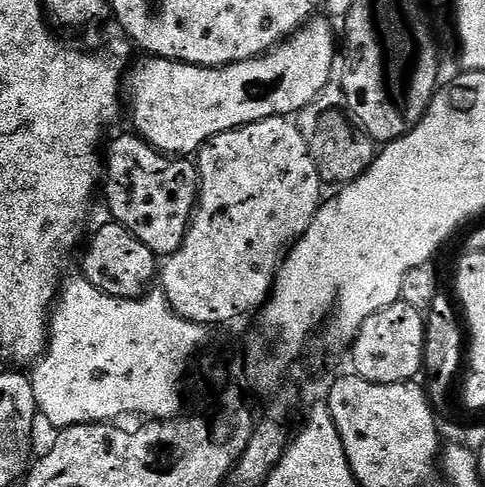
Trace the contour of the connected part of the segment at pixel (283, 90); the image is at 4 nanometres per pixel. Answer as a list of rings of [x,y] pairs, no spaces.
[[[320,18],[312,19],[310,22],[303,25],[298,32],[294,32],[292,36],[288,36],[283,43],[269,52],[264,52],[262,56],[255,56],[252,60],[242,60],[236,64],[226,64],[220,68],[206,68],[200,64],[183,64],[180,60],[163,60],[160,56],[148,55],[147,60],[143,60],[131,72],[131,77],[126,77],[125,92],[131,95],[131,124],[136,133],[142,136],[152,148],[166,155],[176,158],[191,158],[198,153],[203,145],[208,144],[209,141],[217,134],[228,132],[234,128],[240,128],[246,124],[253,122],[261,122],[265,118],[273,118],[274,116],[285,116],[288,118],[294,117],[305,106],[309,106],[309,102],[313,102],[313,98],[317,98],[327,89],[328,84],[332,83],[333,76],[331,71],[335,68],[335,32],[331,29],[332,21],[319,20]]]

